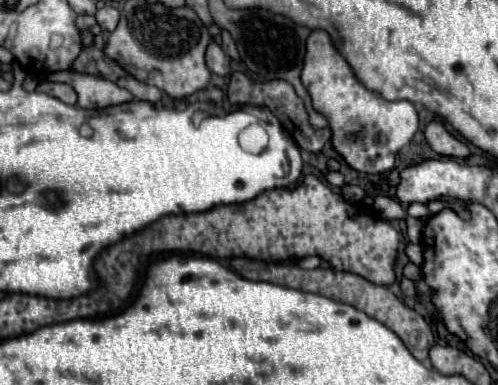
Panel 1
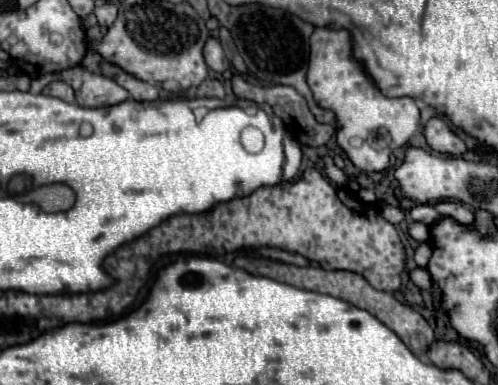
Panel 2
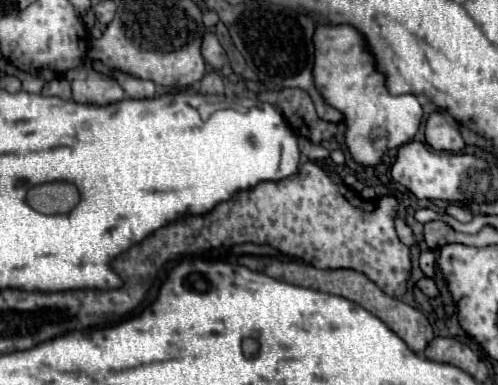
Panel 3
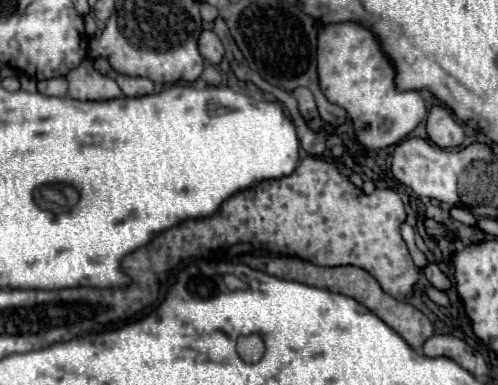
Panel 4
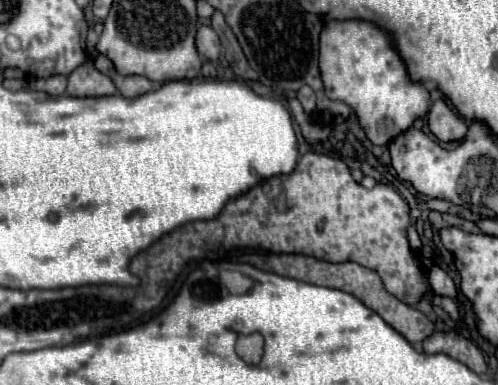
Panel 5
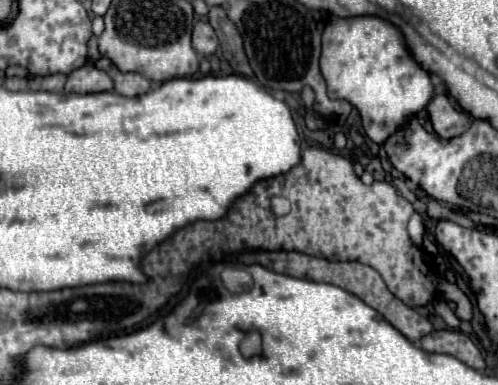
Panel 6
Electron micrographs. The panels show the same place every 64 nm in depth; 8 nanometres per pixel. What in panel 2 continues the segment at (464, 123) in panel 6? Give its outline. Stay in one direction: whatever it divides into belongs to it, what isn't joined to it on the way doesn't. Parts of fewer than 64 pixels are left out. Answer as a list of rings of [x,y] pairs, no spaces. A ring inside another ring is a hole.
[[[438,116],[430,118],[424,126],[424,136],[426,136],[428,146],[436,152],[452,154],[452,156],[460,156],[466,152],[464,140],[450,130],[444,118],[438,118]]]

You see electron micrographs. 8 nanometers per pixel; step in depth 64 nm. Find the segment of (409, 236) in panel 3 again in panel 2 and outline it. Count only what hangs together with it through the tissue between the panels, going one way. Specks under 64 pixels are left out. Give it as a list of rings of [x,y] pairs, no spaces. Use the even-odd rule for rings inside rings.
[[[380,204],[380,206],[382,206],[382,212],[384,212],[384,218],[388,222],[392,222],[394,226],[398,226],[404,220],[404,212],[400,208],[394,208],[394,206],[388,206],[388,204]]]

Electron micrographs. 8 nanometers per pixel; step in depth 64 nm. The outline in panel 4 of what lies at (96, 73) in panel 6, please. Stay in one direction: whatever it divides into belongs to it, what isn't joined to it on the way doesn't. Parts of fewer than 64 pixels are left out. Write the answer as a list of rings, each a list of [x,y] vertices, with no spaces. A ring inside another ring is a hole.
[[[90,58],[84,60],[72,72],[68,72],[66,78],[68,78],[68,94],[76,100],[110,100],[122,94],[112,78],[102,76],[92,66]]]

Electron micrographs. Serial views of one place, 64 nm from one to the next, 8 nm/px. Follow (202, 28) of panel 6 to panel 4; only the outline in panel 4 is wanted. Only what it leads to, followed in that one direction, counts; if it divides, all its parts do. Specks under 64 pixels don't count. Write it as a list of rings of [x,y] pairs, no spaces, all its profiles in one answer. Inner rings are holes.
[[[204,30],[204,32],[200,34],[198,50],[200,50],[200,54],[202,54],[210,64],[220,64],[222,56],[224,56],[222,42],[220,42],[220,38],[218,38],[212,30]]]

